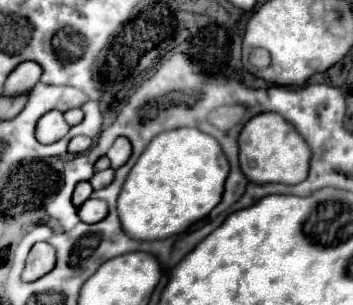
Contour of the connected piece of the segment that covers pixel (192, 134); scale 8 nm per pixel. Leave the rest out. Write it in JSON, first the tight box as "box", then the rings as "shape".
{"box":[118,128,230,240],"shape":[[[174,128],[158,134],[130,170],[118,198],[124,232],[136,240],[162,240],[186,232],[222,200],[230,164],[220,142],[198,128]]]}

